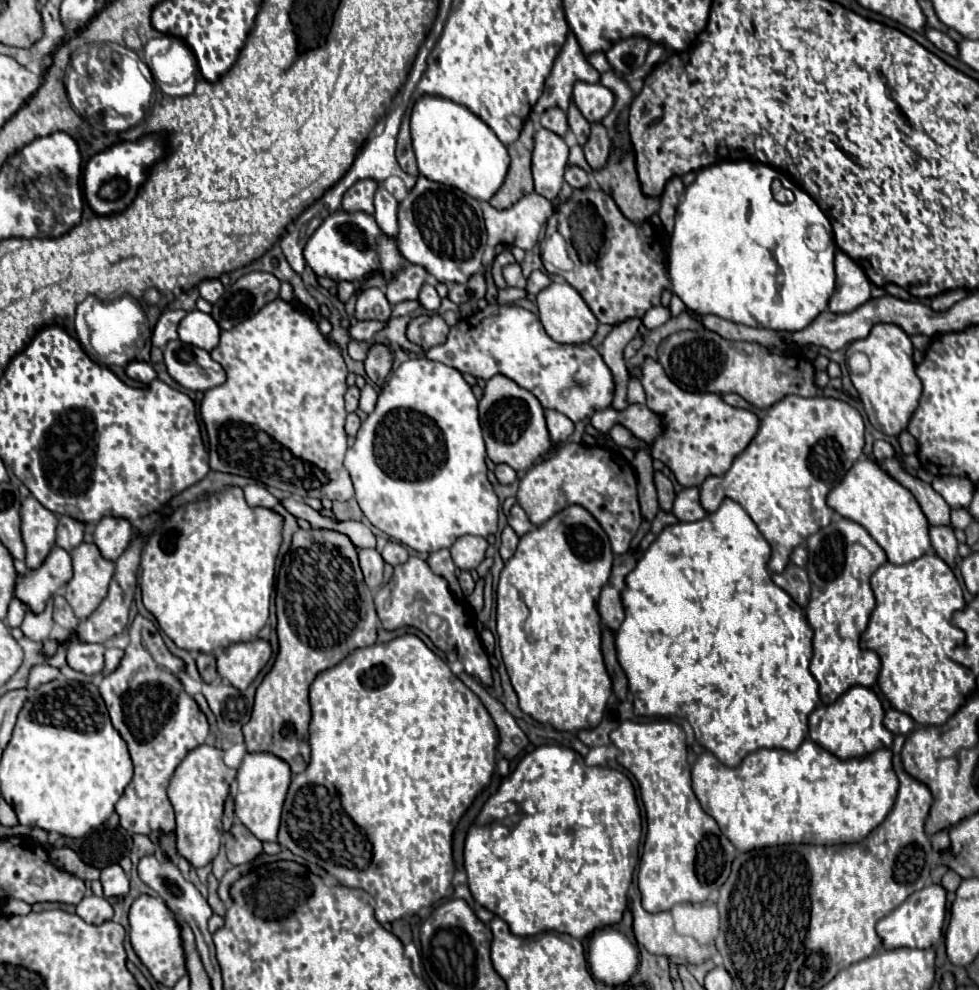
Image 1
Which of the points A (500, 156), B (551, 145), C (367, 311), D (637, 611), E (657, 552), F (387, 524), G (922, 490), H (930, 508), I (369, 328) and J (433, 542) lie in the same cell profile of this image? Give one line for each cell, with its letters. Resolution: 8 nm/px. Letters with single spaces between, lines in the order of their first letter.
A
B
C
D E
F J
G H
I

